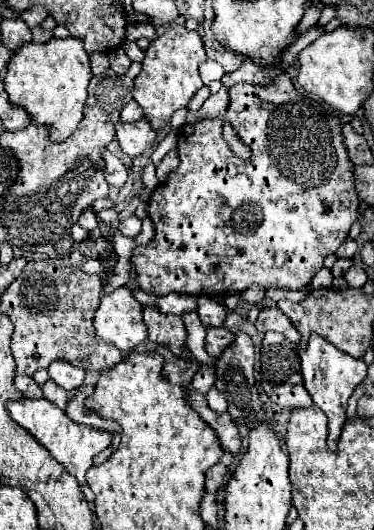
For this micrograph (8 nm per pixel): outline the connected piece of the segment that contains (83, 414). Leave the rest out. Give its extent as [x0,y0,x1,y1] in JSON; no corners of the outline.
[66,391,122,433]

